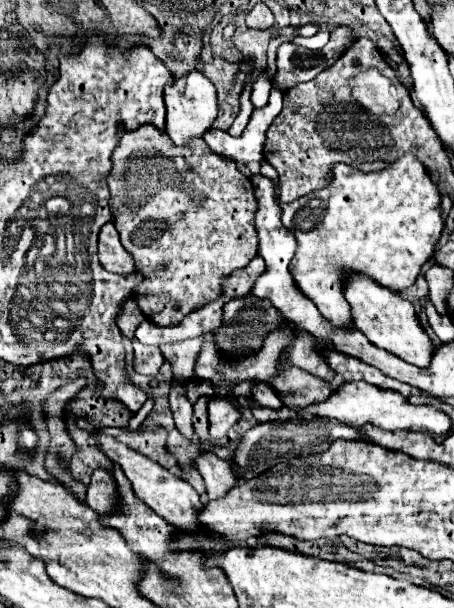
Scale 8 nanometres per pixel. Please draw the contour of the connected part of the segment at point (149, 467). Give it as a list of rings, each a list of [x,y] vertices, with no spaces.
[[[98,434],[98,440],[96,440],[96,446],[110,458],[114,460],[122,472],[126,474],[126,478],[132,482],[132,490],[134,494],[144,502],[148,504],[156,514],[160,514],[168,524],[174,524],[176,528],[182,528],[182,530],[190,530],[190,532],[196,532],[198,530],[198,524],[196,524],[196,512],[202,508],[202,502],[196,494],[196,490],[180,480],[178,476],[174,476],[170,470],[162,468],[158,462],[138,454],[136,450],[132,450],[130,446],[118,442],[116,438],[112,436],[106,436],[106,434]]]

